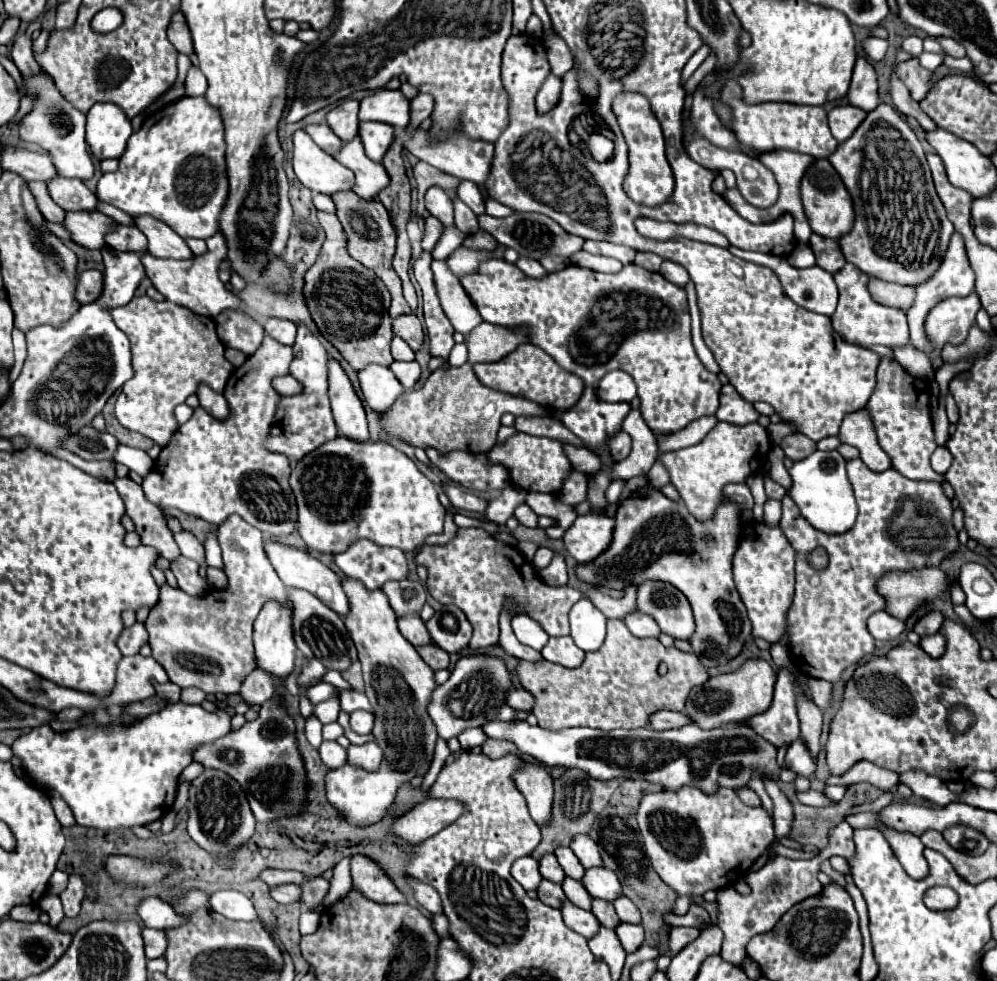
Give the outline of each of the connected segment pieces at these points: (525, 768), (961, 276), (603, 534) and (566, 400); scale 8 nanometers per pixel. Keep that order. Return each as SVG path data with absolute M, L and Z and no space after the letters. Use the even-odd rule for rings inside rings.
M524 761L522 767L514 771L512 779L516 781L516 789L524 795L532 819L538 825L548 823L552 815L552 791L554 791L548 769Z
M958 233L952 235L950 239L950 245L938 265L938 269L932 273L932 277L928 281L924 281L922 285L916 285L914 287L914 305L908 309L908 325L910 325L910 341L916 349L924 351L924 353L930 353L930 343L924 335L924 319L926 319L926 313L940 301L948 299L948 297L966 297L974 291L974 271L968 263L968 257L966 257L966 249L964 249L964 241Z
M594 511L578 515L574 525L564 535L566 549L578 563L590 563L610 547L612 529L614 517L598 515Z
M522 343L522 347L514 349L512 353L508 353L506 357L502 357L496 363L476 365L474 373L486 387L530 399L530 401L542 405L544 409L570 409L584 391L584 381L580 377L558 367L548 353L544 353L542 349L538 349L530 343Z

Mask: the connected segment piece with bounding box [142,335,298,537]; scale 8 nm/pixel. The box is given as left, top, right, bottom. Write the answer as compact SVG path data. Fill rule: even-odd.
M264 337L262 347L248 357L240 367L234 369L230 375L224 397L230 407L230 415L224 421L214 419L202 407L197 407L194 415L190 417L188 423L180 425L170 443L160 451L154 469L144 477L142 489L146 497L164 507L176 507L184 513L196 515L206 519L208 523L220 525L228 515L236 513L256 529L260 529L264 535L274 535L274 537L286 537L296 531L296 521L298 521L298 509L294 501L294 493L288 485L290 477L290 461L286 455L280 453L270 453L262 445L270 433L272 417L276 413L276 403L278 403L278 393L272 387L272 379L276 375L288 375L288 365L292 361L292 349L286 345L280 345L272 337Z

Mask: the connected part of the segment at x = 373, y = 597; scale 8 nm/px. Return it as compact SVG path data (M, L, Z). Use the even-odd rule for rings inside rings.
M342 577L342 589L350 601L350 613L344 617L346 629L358 649L364 671L364 693L376 709L376 723L372 733L384 755L400 769L412 769L426 755L434 753L436 727L432 725L426 707L436 687L434 673L424 665L416 649L402 637L396 627L396 613L382 589L370 591L350 577Z

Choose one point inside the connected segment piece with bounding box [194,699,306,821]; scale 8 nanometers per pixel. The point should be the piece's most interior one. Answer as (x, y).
(262, 756)

